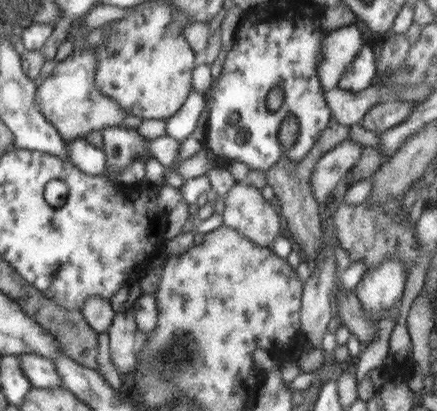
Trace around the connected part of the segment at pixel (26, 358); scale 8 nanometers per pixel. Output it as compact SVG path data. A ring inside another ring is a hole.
M32 353L17 355L17 359L34 388L58 388L64 385L58 367L52 360Z

